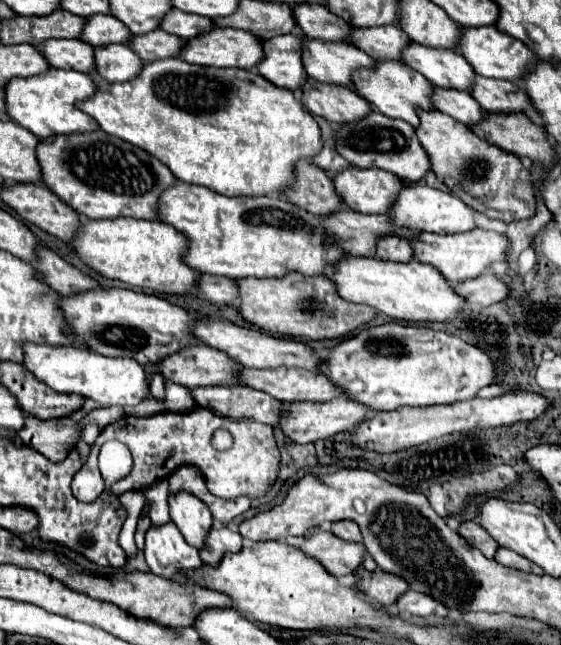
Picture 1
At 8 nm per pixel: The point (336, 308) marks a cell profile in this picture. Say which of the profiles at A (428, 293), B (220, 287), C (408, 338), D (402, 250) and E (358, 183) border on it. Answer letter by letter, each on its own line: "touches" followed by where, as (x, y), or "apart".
A: touches (347, 299)
B: touches (239, 291)
C: touches (357, 331)
D: apart
E: apart

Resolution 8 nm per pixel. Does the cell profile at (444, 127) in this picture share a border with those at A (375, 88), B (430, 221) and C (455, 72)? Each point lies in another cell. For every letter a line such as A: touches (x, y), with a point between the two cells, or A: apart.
A: touches (419, 117)
B: touches (464, 202)
C: apart

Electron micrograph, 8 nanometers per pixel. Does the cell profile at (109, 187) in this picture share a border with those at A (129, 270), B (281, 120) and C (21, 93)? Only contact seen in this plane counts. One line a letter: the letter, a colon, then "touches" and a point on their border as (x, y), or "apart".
A: touches (122, 218)
B: touches (143, 150)
C: touches (70, 132)

